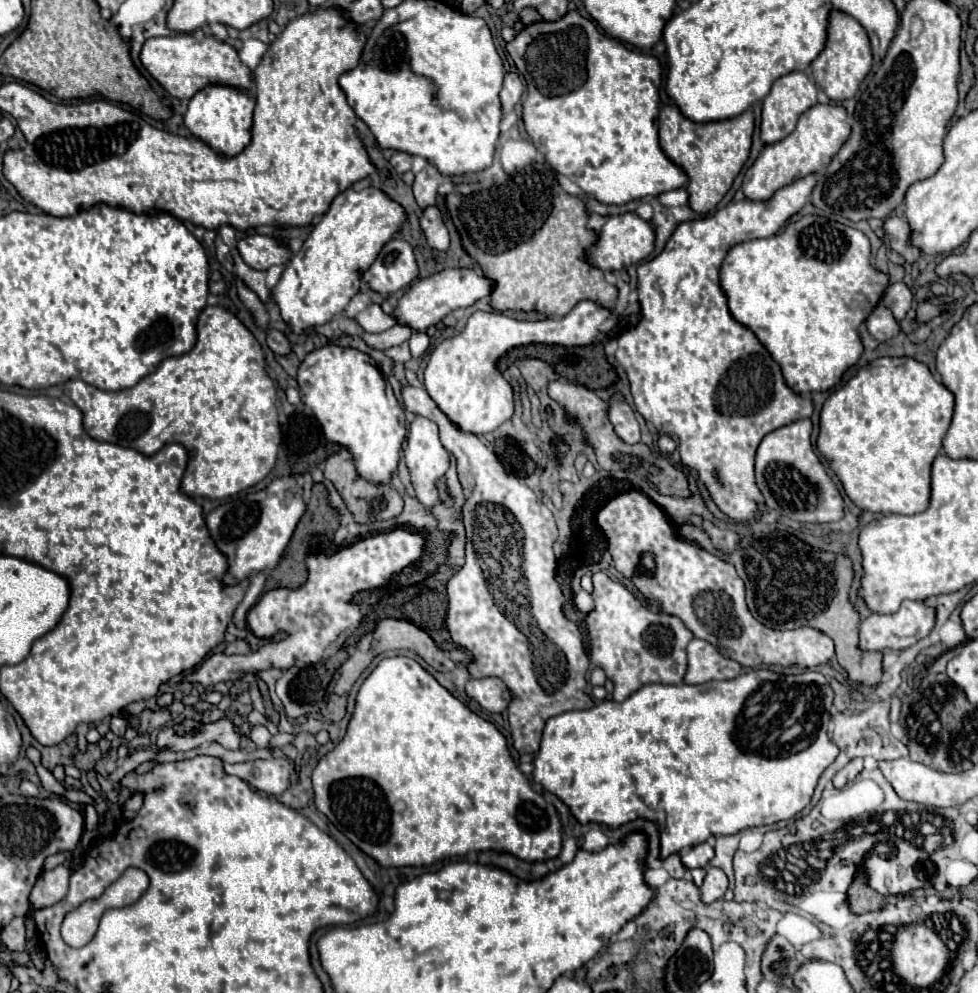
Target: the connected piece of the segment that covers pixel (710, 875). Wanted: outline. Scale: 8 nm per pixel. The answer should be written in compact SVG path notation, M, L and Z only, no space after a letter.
M709 867L703 887L701 887L701 899L705 903L713 903L721 899L727 891L727 875L719 867Z

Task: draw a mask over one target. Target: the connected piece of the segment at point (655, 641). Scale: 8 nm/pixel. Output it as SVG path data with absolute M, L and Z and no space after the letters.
M601 571L593 575L593 585L595 609L587 615L591 637L589 657L613 681L613 699L625 701L649 683L679 685L687 671L687 643L693 639L693 633L677 617L649 611L633 593Z

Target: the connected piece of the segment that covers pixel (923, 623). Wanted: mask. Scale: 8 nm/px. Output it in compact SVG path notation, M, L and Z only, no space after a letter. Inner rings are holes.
M903 601L899 611L893 615L869 615L859 625L859 649L861 651L883 651L883 649L907 649L927 637L935 625L935 607L929 607L923 601Z

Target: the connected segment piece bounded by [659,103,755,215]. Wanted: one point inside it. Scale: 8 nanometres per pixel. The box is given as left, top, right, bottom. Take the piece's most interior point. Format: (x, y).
(711, 154)

